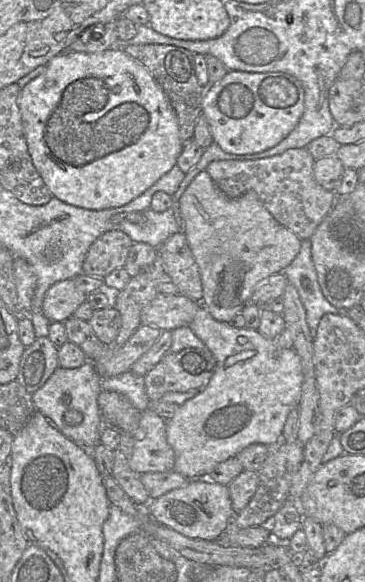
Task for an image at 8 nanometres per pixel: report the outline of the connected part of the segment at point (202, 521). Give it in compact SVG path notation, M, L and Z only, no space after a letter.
M195 479L180 488L175 488L147 505L151 517L189 538L207 541L217 540L235 516L227 485L209 479Z

